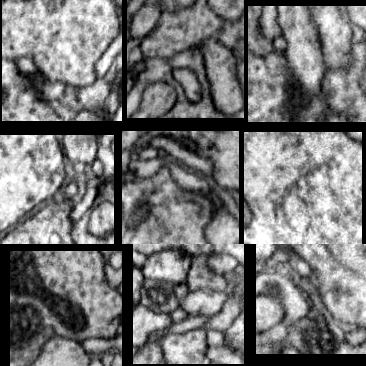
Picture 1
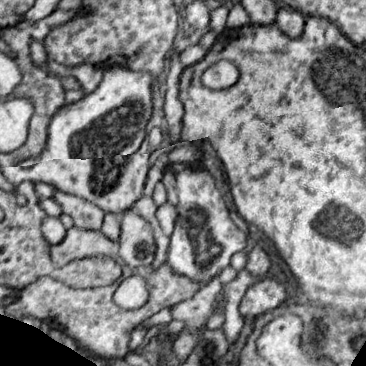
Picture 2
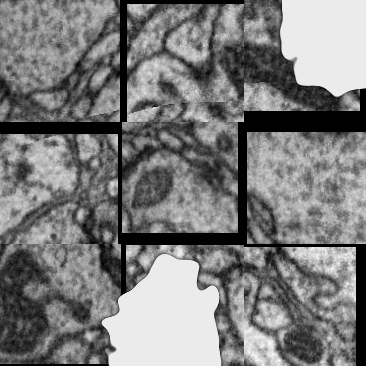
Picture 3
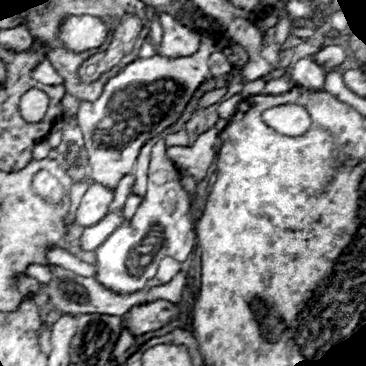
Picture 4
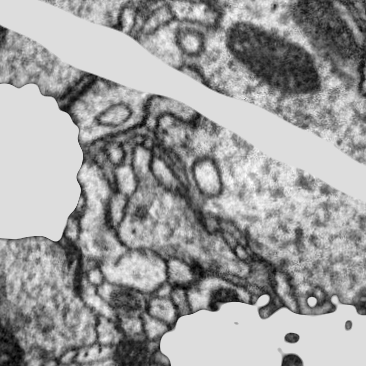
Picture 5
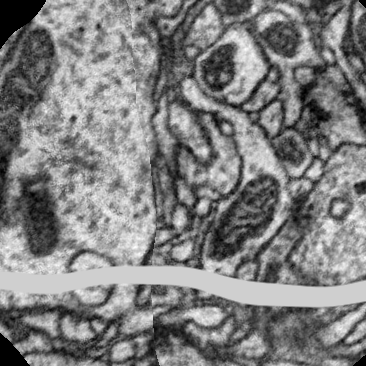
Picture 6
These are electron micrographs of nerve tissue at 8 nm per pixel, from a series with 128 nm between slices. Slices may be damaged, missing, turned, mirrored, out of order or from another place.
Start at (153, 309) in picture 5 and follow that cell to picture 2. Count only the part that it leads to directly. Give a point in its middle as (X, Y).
(137, 241)

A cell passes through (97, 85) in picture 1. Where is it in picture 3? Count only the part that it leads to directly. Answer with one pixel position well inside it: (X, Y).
(52, 100)

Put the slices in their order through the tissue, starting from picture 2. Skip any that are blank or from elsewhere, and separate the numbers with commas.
2, 4, 6, 5, 3, 1

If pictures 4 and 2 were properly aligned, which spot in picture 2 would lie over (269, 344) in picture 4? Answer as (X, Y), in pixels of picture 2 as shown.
(355, 264)

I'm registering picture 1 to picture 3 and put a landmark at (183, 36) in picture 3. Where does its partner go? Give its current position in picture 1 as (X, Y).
(197, 25)

